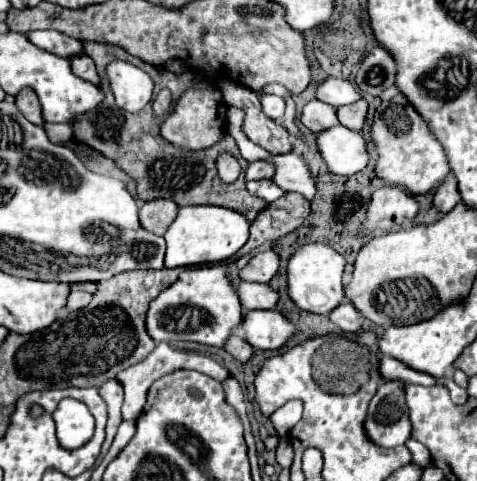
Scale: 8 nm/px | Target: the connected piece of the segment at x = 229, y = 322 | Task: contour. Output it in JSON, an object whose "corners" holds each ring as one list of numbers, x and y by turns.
{"corners":[[226,267,184,269,174,285,164,289,148,309,146,329,150,337,160,341,196,341,204,345,224,347,232,329,242,323,242,307,238,293,226,273]]}

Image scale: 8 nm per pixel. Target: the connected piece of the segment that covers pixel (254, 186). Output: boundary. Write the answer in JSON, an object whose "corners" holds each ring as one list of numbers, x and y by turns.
{"corners":[[270,179,248,181,248,191,254,193,254,195,258,195,258,197,262,197,262,199,266,199,268,203,272,203,278,197,286,195,286,191,284,189,278,189,278,185,274,185,274,181,270,181]]}

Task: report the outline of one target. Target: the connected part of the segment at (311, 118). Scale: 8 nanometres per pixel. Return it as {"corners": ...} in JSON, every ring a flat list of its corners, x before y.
{"corners":[[318,99,310,101,308,105,304,105,302,109,302,117,300,121,314,133,320,133,320,131,326,131,334,125,338,125,338,119,336,119,336,109,328,103,322,103]]}

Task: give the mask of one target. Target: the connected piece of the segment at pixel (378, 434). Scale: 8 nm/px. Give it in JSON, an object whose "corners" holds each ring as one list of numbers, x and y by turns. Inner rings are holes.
{"corners":[[382,383,370,401,364,421,366,437,382,447,402,445,410,437,410,419,402,393,404,383]]}

